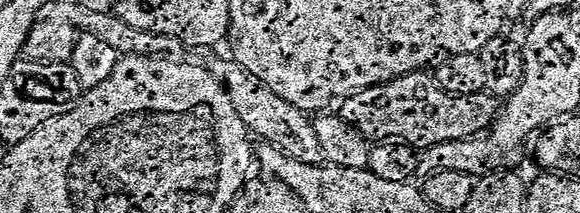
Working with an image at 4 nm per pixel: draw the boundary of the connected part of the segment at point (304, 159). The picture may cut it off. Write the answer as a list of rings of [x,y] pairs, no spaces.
[[[227,60],[222,67],[217,67],[216,73],[232,100],[232,108],[236,108],[236,116],[244,120],[247,130],[255,139],[262,138],[258,140],[280,148],[290,157],[300,160],[302,164],[323,165],[320,140],[316,140],[316,128],[307,111],[296,108],[288,104],[288,100],[276,96],[276,92],[272,92],[272,88],[268,88],[264,80],[256,80],[252,72],[245,70],[236,61]]]

